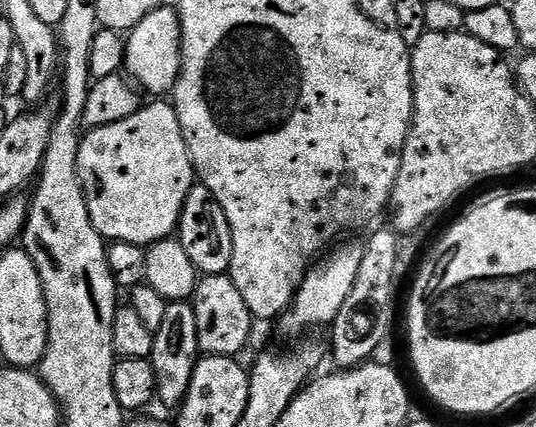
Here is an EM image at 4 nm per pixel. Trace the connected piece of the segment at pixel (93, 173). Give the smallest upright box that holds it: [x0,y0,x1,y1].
[78,101,196,248]

